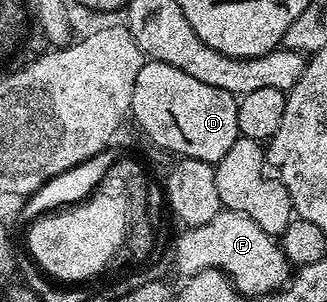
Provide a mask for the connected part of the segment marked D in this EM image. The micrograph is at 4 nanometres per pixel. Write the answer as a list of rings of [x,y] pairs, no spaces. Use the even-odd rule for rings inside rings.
[[[145,60],[138,79],[134,79],[130,117],[158,148],[176,153],[177,158],[193,157],[215,163],[224,158],[241,136],[237,100],[237,94],[201,83],[186,75],[186,71],[178,71],[178,67]]]

